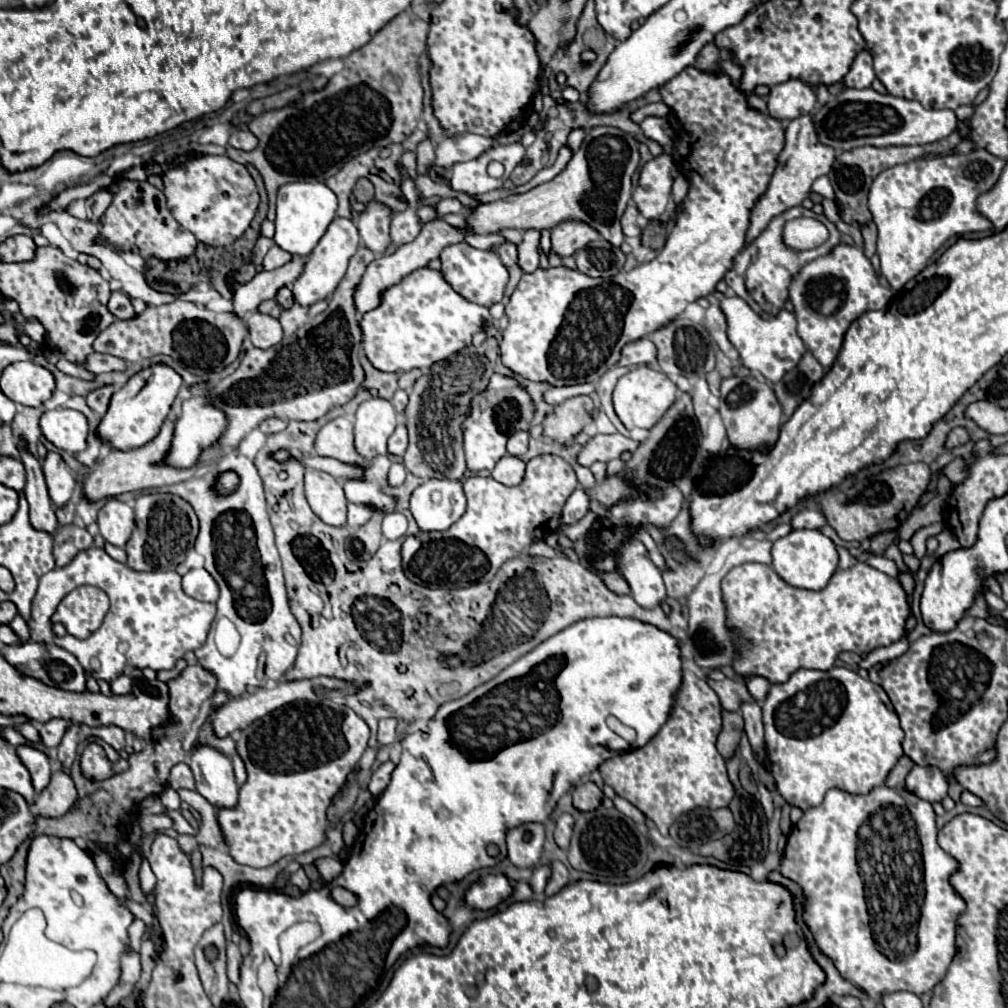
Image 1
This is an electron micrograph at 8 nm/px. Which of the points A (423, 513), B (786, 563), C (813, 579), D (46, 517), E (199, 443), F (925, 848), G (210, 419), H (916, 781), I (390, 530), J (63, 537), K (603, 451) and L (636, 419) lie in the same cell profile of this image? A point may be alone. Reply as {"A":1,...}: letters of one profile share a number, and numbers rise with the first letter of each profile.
{"A":1,"B":2,"C":2,"D":3,"E":4,"F":5,"G":4,"H":6,"I":7,"J":8,"K":9,"L":10}

